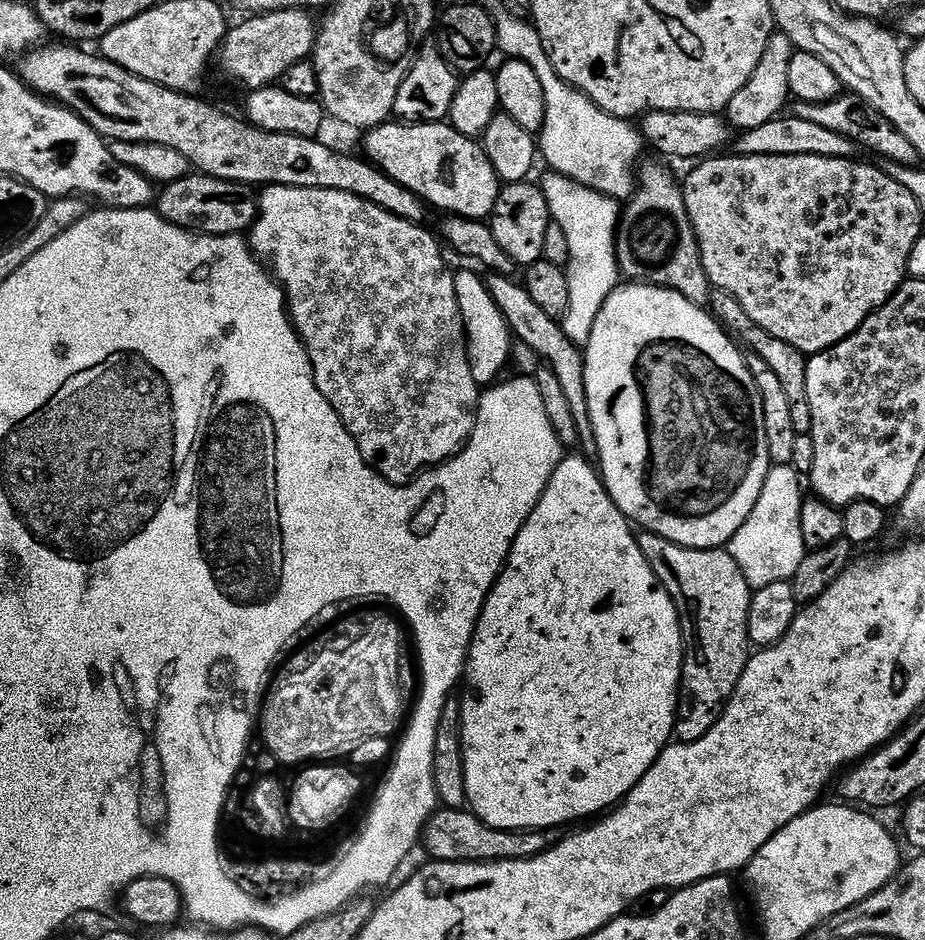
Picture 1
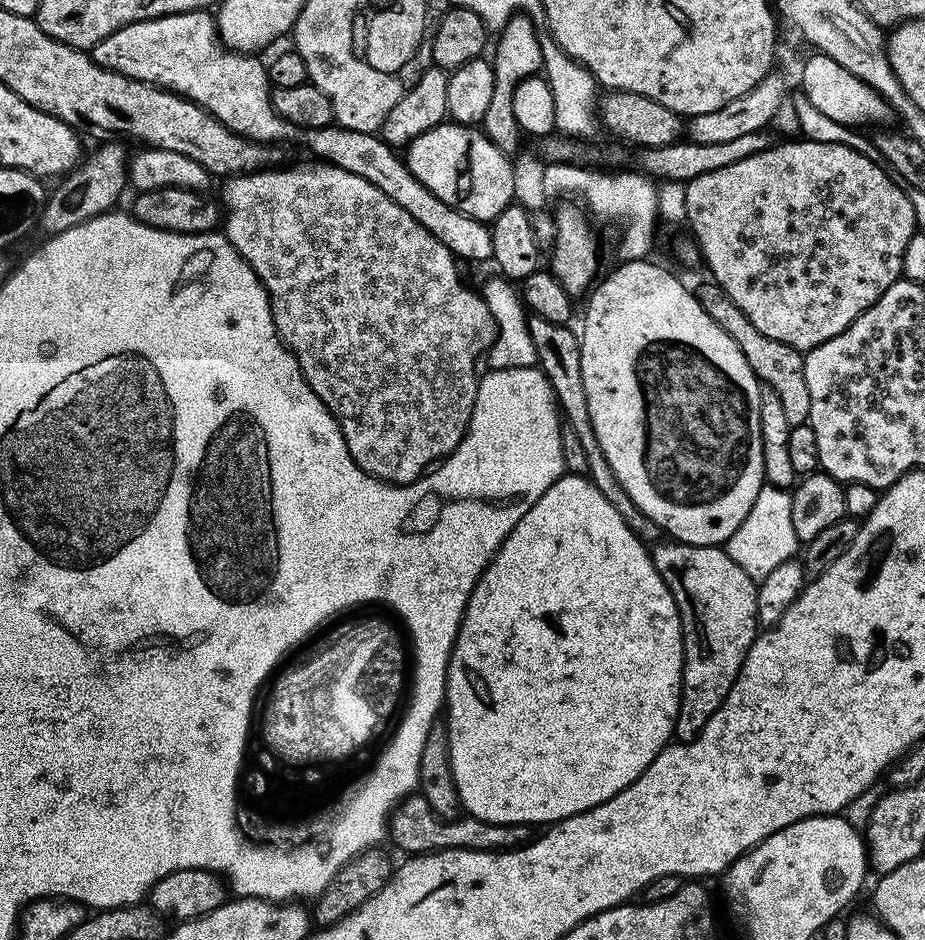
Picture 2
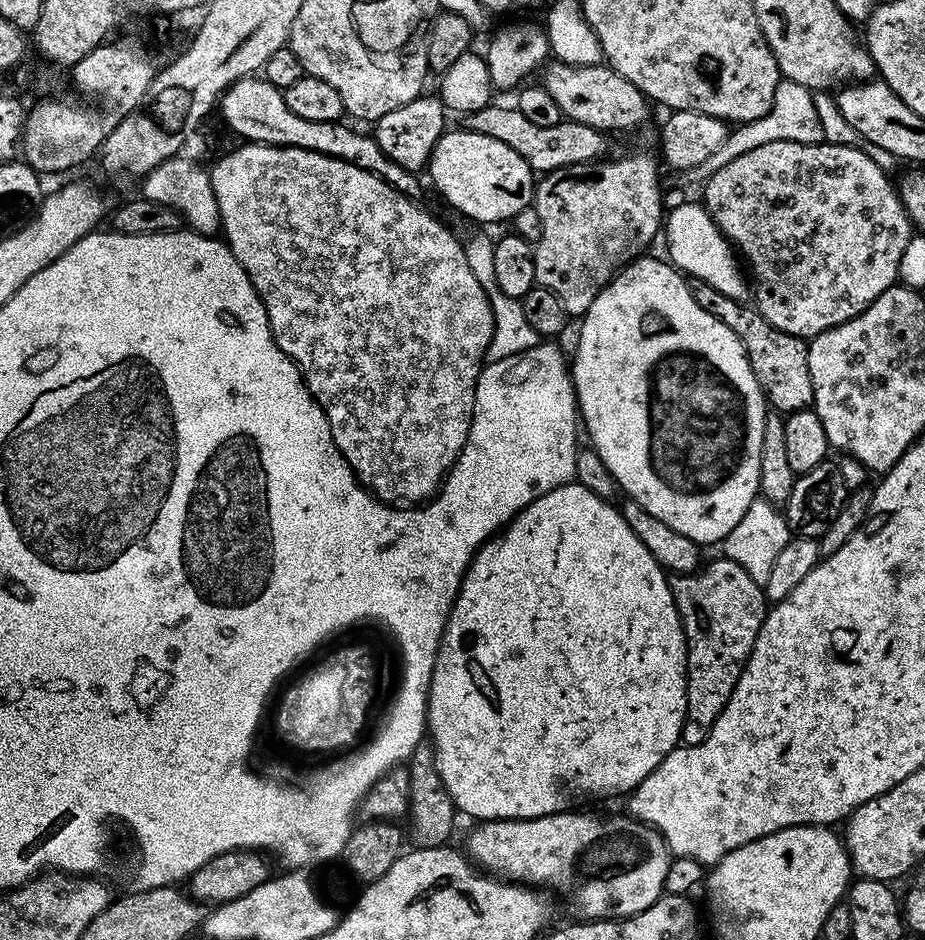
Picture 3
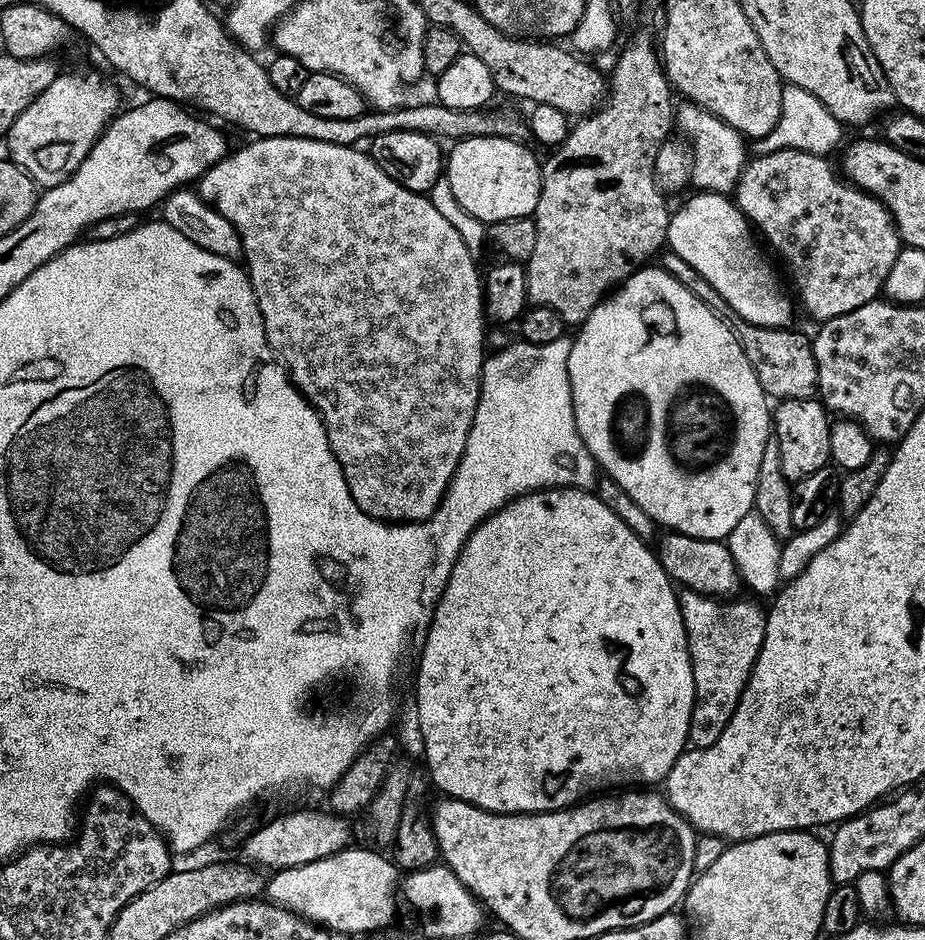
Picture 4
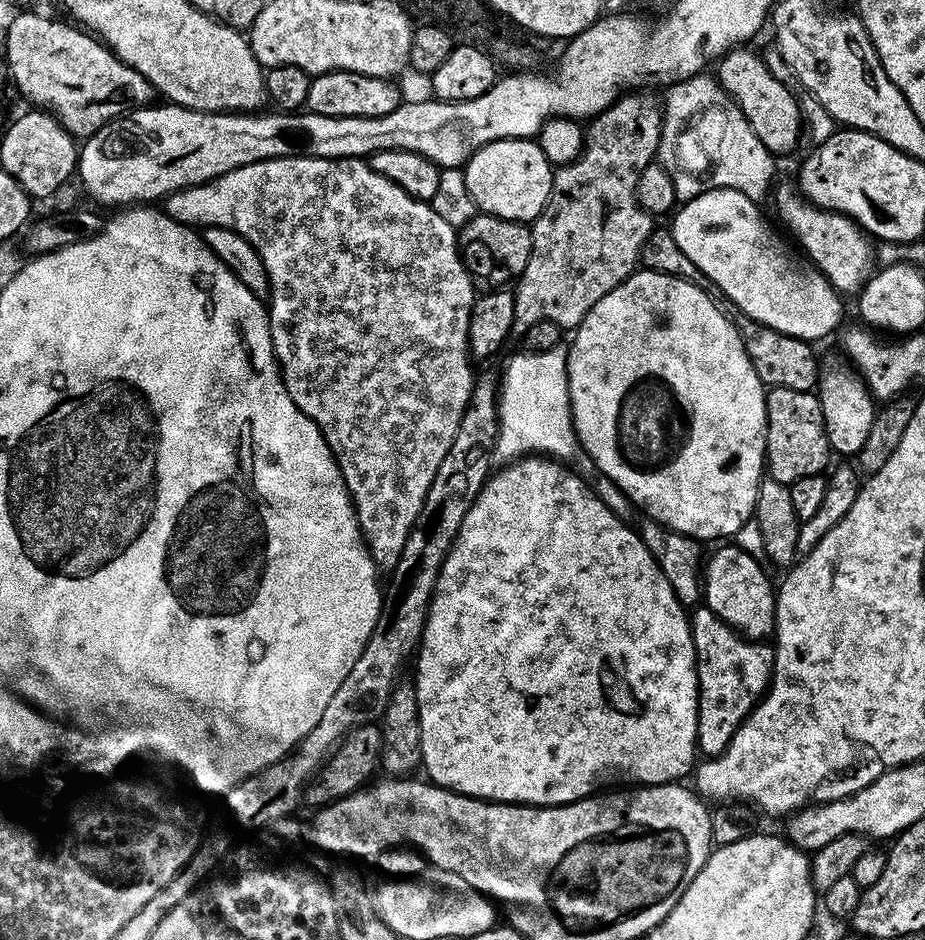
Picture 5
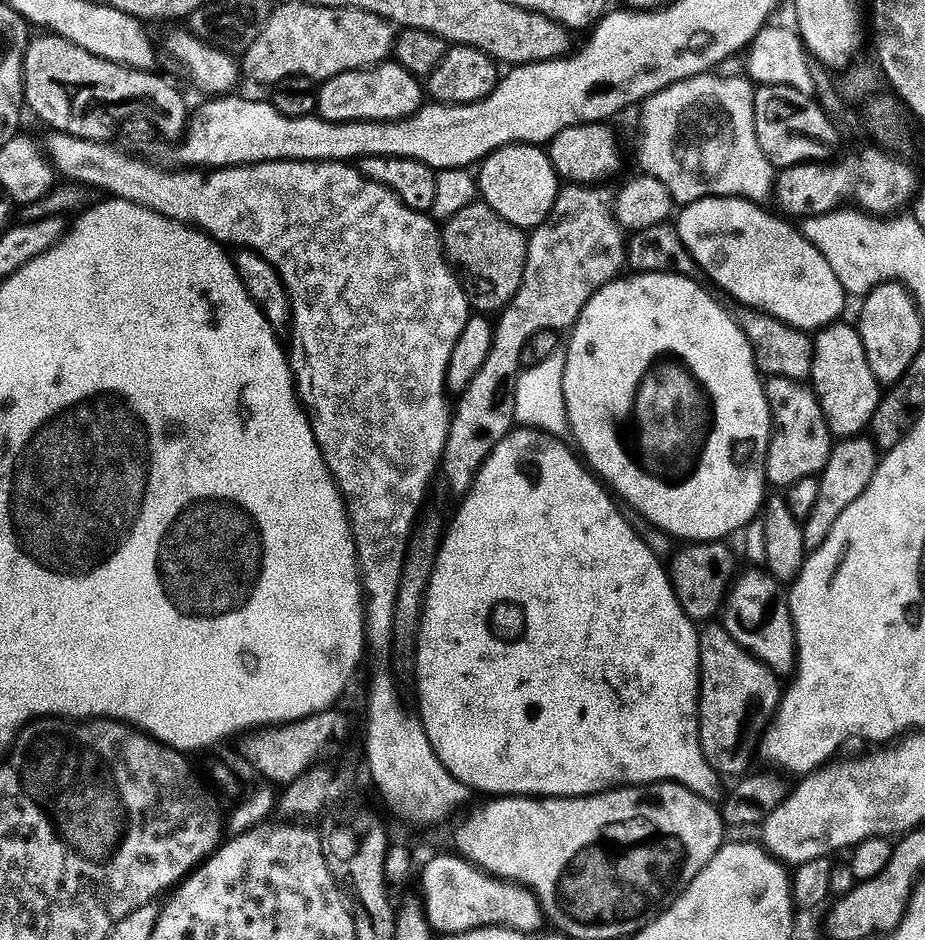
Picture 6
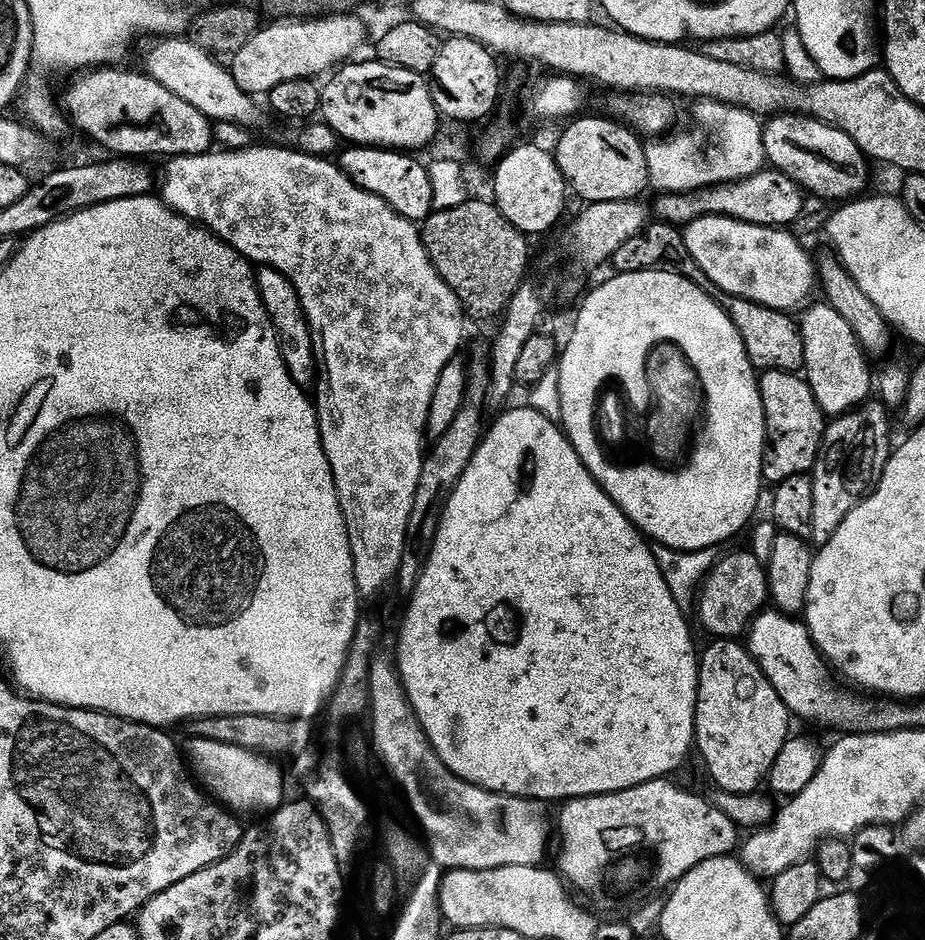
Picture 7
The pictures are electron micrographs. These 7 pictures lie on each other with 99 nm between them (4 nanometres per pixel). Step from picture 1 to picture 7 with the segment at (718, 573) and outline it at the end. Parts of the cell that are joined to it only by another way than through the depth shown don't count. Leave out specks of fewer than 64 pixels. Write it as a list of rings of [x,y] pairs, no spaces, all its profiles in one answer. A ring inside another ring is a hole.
[[[716,638],[712,644],[703,645],[698,656],[698,686],[696,688],[696,705],[694,706],[694,748],[704,759],[704,768],[708,776],[721,792],[743,794],[757,791],[767,781],[770,766],[774,766],[774,758],[778,758],[778,750],[788,740],[790,729],[788,720],[790,713],[787,706],[778,698],[778,693],[770,682],[766,682],[766,674],[754,662],[743,643],[732,638]]]

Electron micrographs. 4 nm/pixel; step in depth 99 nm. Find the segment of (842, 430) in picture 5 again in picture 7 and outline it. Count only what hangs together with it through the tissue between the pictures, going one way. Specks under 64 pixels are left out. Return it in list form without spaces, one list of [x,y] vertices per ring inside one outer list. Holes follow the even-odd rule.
[[[823,298],[814,300],[805,303],[798,312],[800,314],[798,323],[802,334],[802,358],[804,359],[802,372],[825,415],[840,415],[863,403],[871,395],[869,392],[872,392],[872,372],[870,376],[868,368],[870,360],[864,347],[858,342],[854,330],[850,330],[850,325],[842,319],[842,314],[838,314],[838,310],[834,310],[834,306],[830,306],[827,300]]]

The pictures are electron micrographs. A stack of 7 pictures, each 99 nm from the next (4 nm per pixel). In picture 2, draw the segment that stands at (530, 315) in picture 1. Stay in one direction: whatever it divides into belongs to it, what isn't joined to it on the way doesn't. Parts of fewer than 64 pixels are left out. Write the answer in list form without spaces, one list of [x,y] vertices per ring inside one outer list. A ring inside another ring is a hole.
[[[531,315],[528,319],[529,332],[536,346],[538,367],[543,372],[544,377],[550,382],[552,392],[556,396],[557,405],[562,413],[563,423],[570,430],[574,430],[574,438],[582,445],[582,450],[586,450],[586,475],[594,486],[602,493],[602,498],[622,514],[622,522],[630,526],[630,530],[639,540],[645,542],[656,542],[661,539],[660,527],[622,490],[614,470],[610,470],[610,462],[606,462],[606,454],[602,454],[602,446],[598,442],[598,434],[594,434],[594,422],[590,422],[590,406],[586,406],[586,386],[582,386],[582,362],[580,341],[577,333],[572,332],[572,328],[567,325],[556,324]]]

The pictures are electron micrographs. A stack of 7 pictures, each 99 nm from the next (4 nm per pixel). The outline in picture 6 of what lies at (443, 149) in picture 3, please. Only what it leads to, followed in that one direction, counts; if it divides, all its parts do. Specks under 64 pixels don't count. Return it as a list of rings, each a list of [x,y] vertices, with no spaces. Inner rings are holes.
[[[507,144],[479,161],[478,192],[485,204],[516,228],[538,227],[554,206],[558,177],[547,151],[534,144]]]

